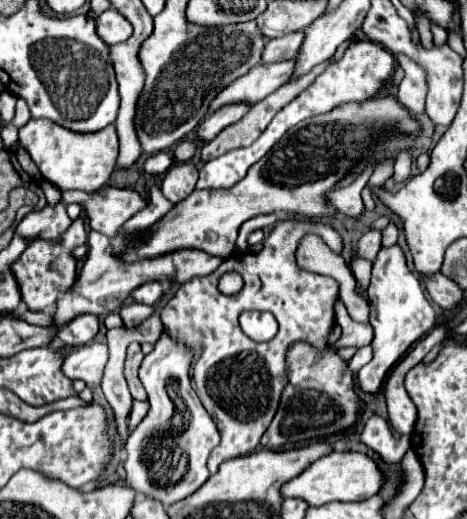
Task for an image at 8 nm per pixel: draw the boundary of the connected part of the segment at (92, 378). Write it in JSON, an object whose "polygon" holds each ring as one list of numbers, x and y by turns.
{"polygon":[[101,342,69,348,69,356,65,358,63,372,67,378,79,378,87,384,87,388,95,390,101,384,107,360,109,360,107,344]]}

